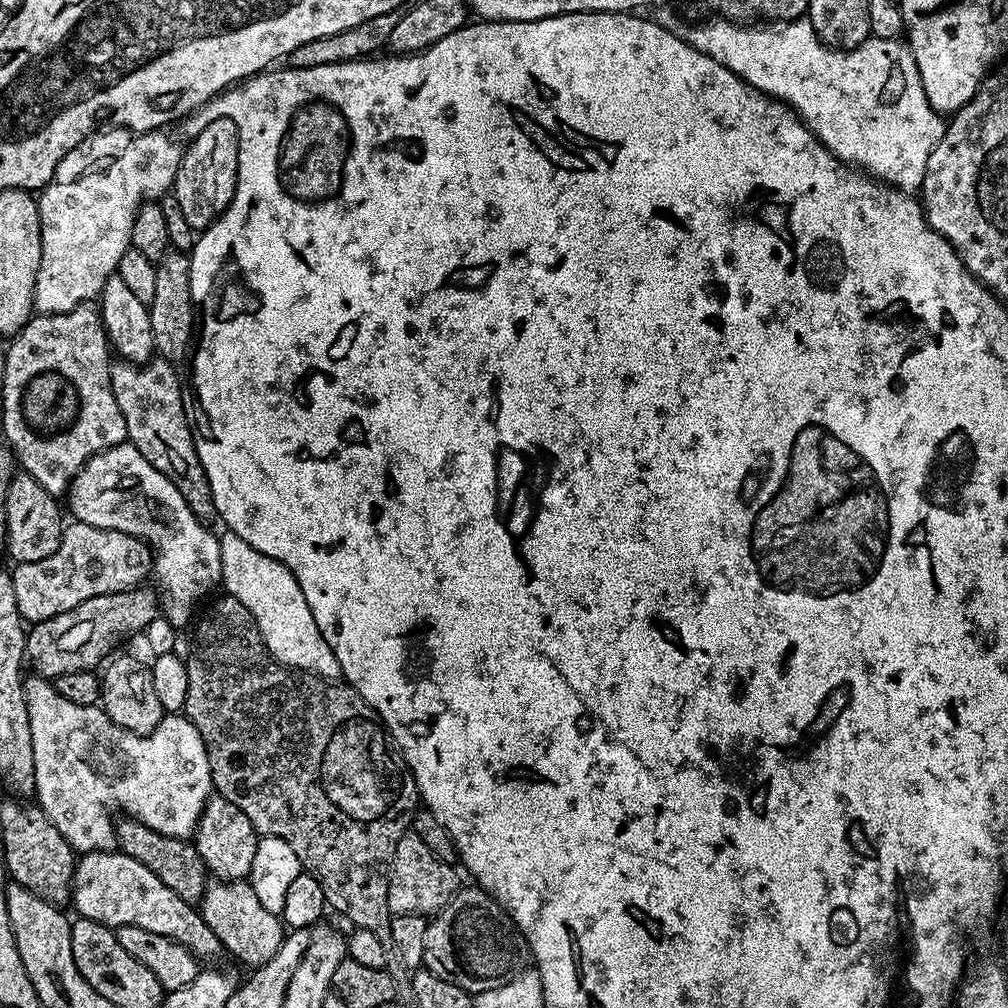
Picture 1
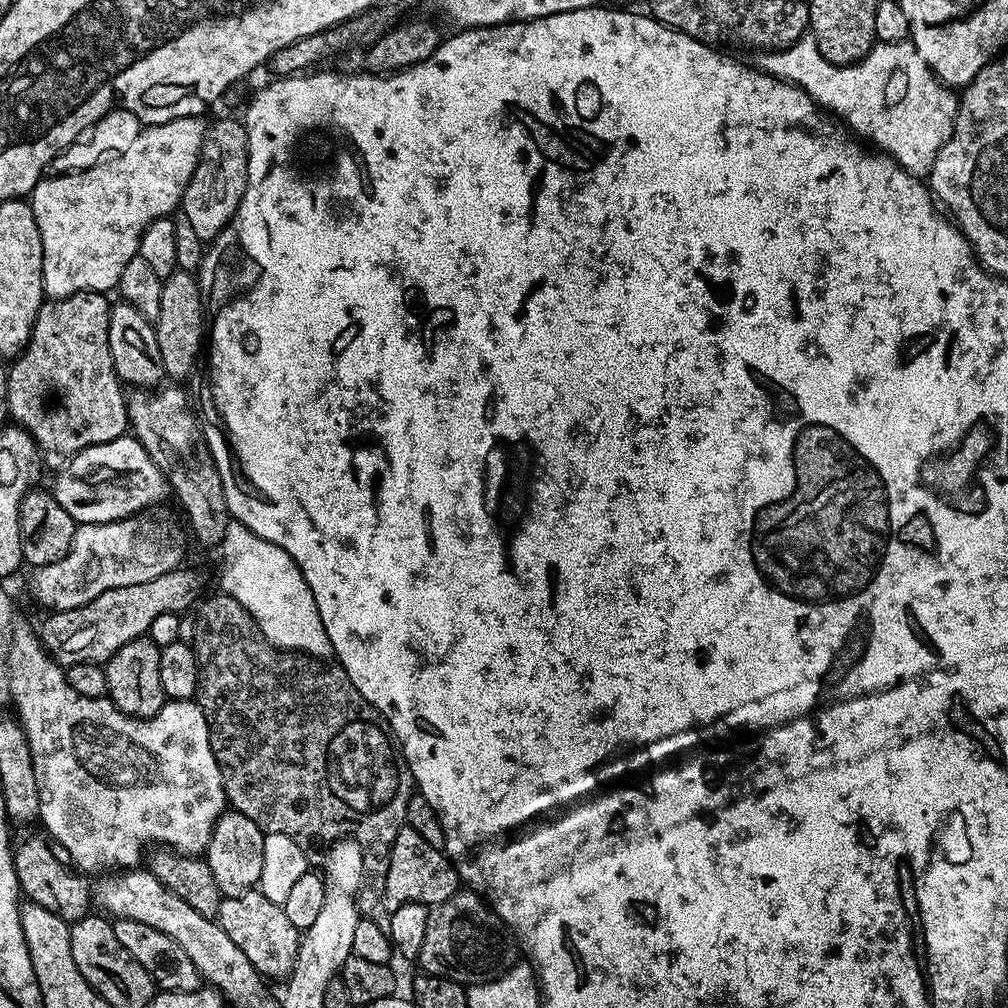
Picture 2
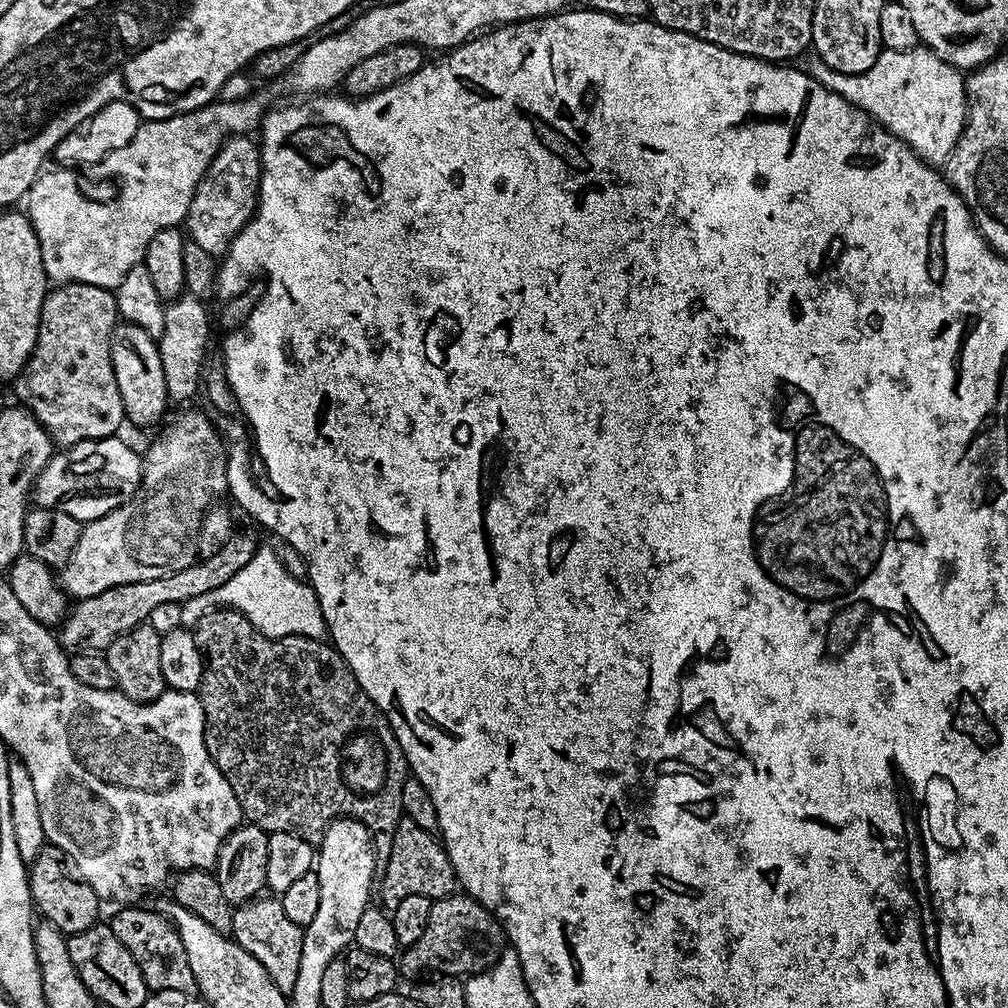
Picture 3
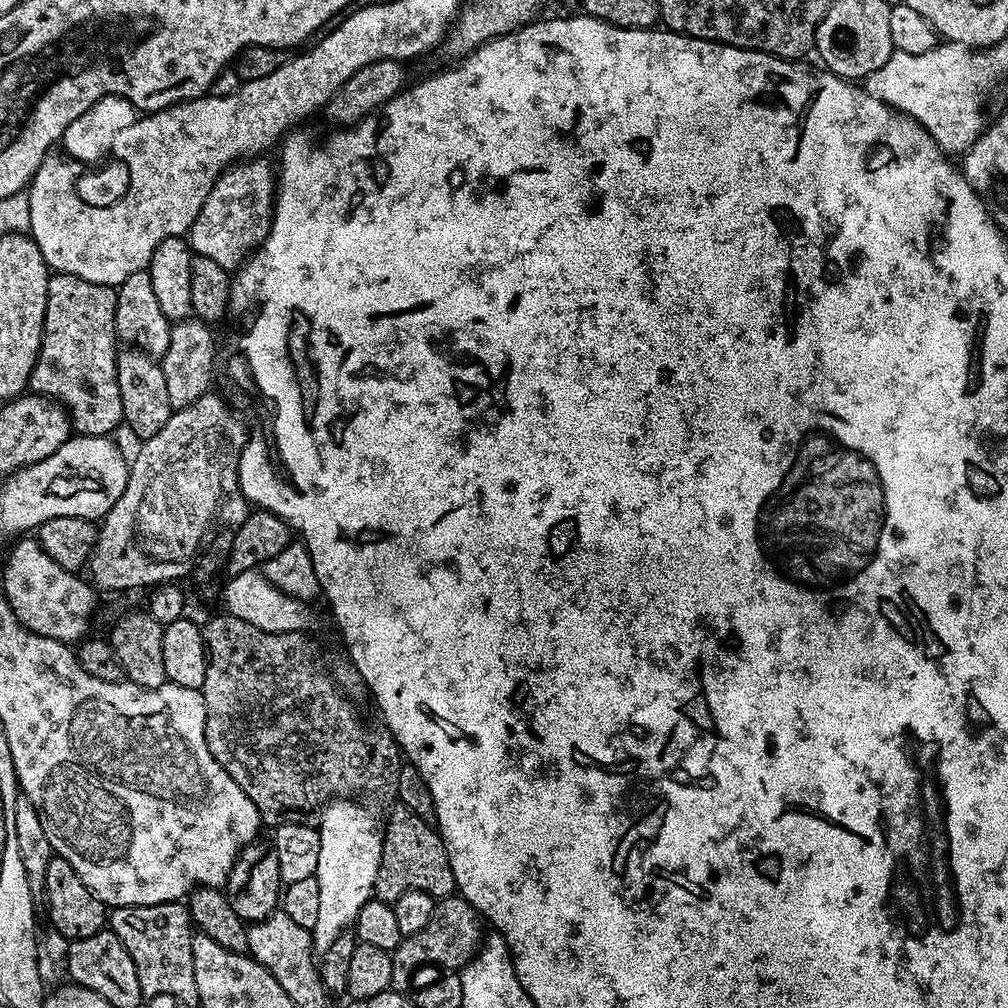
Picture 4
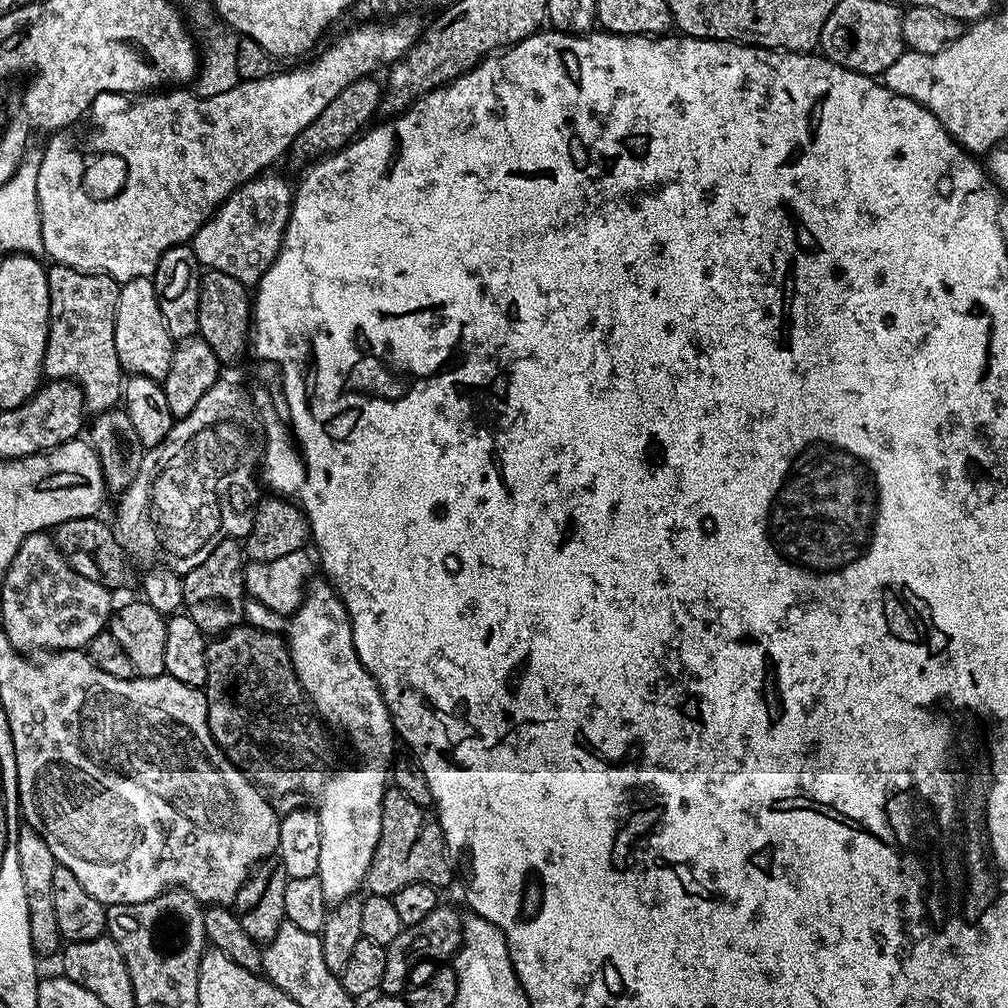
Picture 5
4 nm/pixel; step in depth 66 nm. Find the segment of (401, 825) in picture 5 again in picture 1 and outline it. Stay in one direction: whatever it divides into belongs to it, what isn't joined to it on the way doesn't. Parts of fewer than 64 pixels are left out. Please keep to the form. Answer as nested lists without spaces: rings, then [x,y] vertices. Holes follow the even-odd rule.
[[[414,831],[405,832],[402,838],[398,838],[398,846],[394,850],[390,861],[392,869],[388,872],[388,880],[386,879],[386,895],[388,898],[388,911],[393,916],[401,916],[402,914],[414,914],[415,916],[431,917],[445,908],[452,897],[458,891],[458,883],[456,884],[456,868],[453,865],[442,862],[438,857],[430,851],[430,846],[426,846],[426,842],[422,842],[422,838],[418,838],[418,834]]]

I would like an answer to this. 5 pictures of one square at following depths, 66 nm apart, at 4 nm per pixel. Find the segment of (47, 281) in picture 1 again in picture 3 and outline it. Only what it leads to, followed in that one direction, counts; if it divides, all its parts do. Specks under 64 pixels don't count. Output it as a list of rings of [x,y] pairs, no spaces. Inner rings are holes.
[[[253,94],[234,102],[217,99],[198,110],[170,118],[144,120],[134,134],[135,144],[130,146],[128,152],[124,151],[124,170],[120,172],[124,172],[126,180],[117,206],[105,205],[101,199],[93,199],[86,194],[81,177],[71,167],[56,166],[53,172],[41,171],[26,197],[26,215],[32,229],[38,234],[38,246],[42,246],[42,262],[49,281],[56,286],[89,284],[113,290],[117,288],[130,269],[143,261],[146,246],[150,246],[150,238],[154,238],[158,230],[175,228],[187,221],[194,192],[198,190],[198,184],[202,182],[210,162],[218,154],[224,141],[229,136],[255,133],[269,104],[266,97]]]

